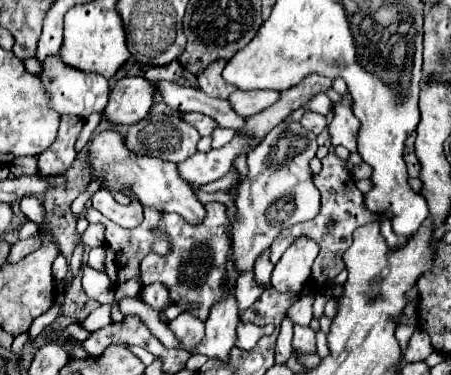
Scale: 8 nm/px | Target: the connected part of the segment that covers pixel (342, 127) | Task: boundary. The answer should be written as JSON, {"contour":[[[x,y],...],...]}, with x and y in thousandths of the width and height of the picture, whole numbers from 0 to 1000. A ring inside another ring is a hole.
{"contour":[[[765,251],[752,277],[743,277],[743,309],[729,331],[734,389],[765,389],[774,405],[792,405],[792,363],[800,325],[778,299],[778,256]]]}

